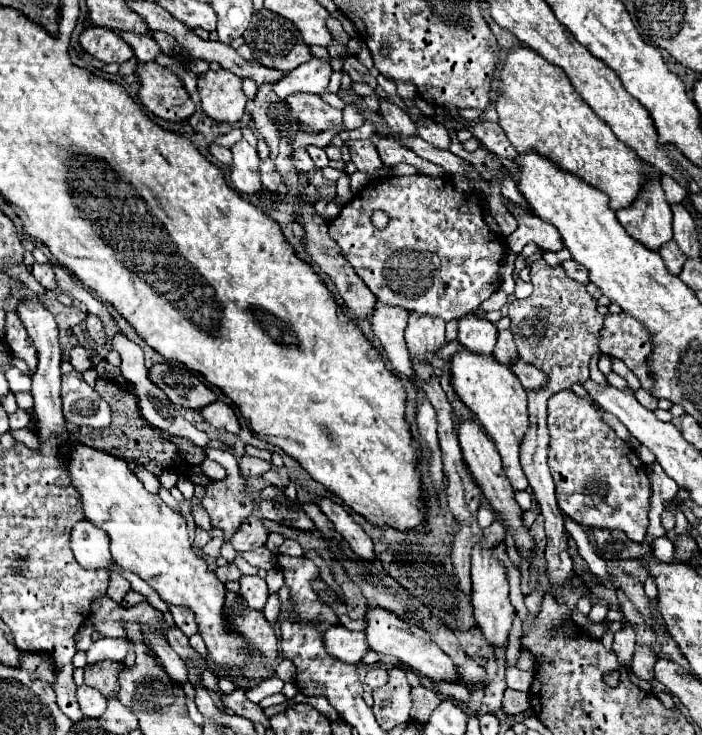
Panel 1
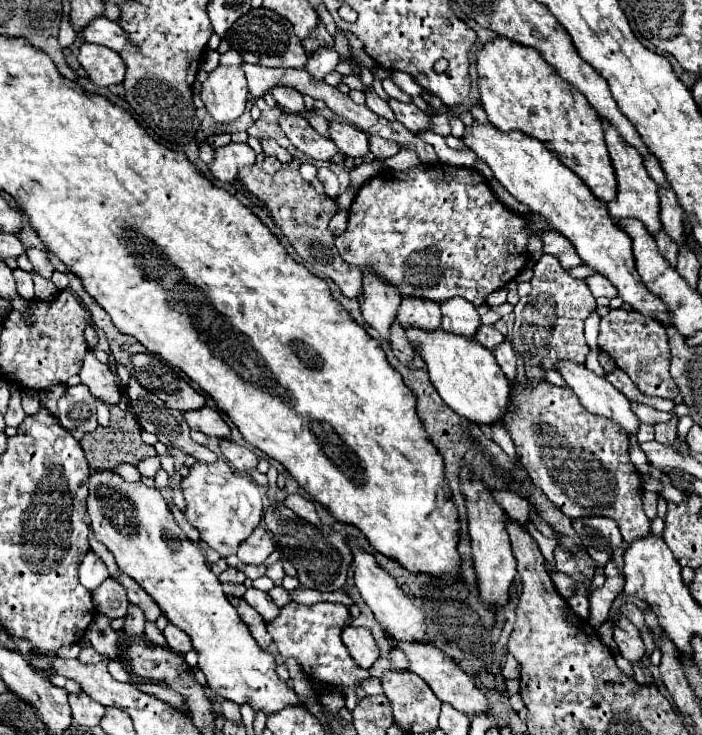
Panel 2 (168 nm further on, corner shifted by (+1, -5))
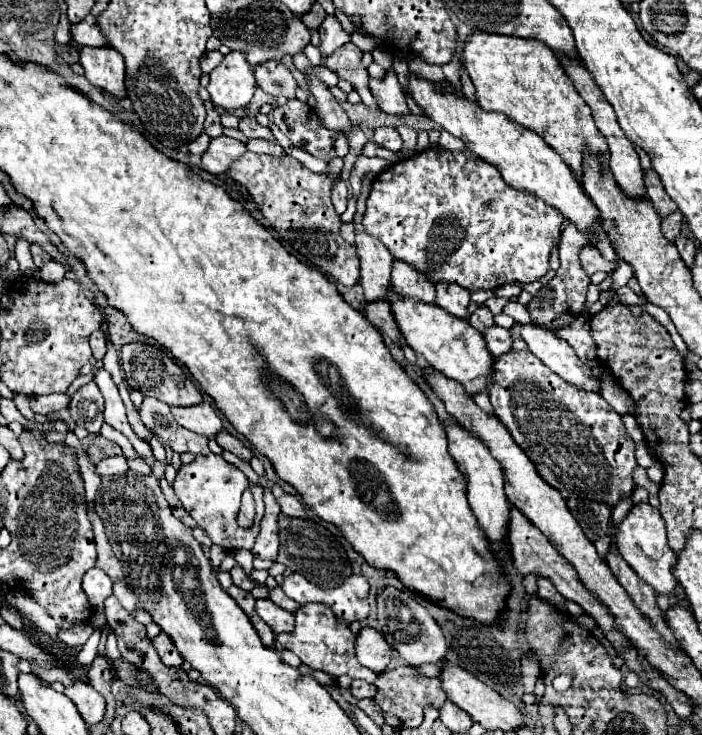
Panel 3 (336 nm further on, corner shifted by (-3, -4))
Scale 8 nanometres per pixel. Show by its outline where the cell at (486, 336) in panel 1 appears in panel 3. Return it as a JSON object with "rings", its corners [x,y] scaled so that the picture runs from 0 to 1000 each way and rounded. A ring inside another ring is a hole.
{"rings":[[[623,386],[623,416],[631,419],[634,424],[651,430],[651,433],[665,433],[665,416],[671,411],[671,397],[651,389],[651,386]]]}

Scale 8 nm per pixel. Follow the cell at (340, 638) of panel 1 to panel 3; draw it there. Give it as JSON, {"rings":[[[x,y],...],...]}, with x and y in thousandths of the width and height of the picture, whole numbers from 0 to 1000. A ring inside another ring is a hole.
{"rings":[[[523,852],[523,854],[514,854],[509,863],[506,890],[509,890],[509,898],[514,906],[523,906],[540,917],[554,903],[557,882],[551,879],[548,868],[537,857]]]}

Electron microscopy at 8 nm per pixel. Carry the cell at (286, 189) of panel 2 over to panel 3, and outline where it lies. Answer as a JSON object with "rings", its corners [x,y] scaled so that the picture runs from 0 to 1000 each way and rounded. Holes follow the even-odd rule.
{"rings":[[[349,207],[338,220],[332,220],[323,237],[355,259],[372,291],[397,316],[400,327],[406,327],[420,340],[420,348],[432,359],[443,365],[449,362],[477,384],[486,384],[497,392],[511,384],[511,351],[506,335],[494,332],[483,318],[486,297],[477,291],[472,278],[474,248],[463,237],[437,231],[415,212],[389,215],[360,207]]]}

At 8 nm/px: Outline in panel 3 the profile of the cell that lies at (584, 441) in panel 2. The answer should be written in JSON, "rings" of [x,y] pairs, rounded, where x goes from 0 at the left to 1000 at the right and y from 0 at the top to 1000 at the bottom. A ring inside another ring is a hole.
{"rings":[[[728,476],[717,487],[705,490],[702,506],[705,522],[697,531],[697,541],[705,555],[705,566],[725,582],[725,590],[762,631],[768,648],[793,664],[805,680],[813,675],[839,678],[876,691],[879,680],[902,675],[902,639],[907,637],[905,604],[890,585],[885,563],[879,563],[856,541],[856,536],[833,533],[805,520],[799,512],[771,495],[754,476]]]}

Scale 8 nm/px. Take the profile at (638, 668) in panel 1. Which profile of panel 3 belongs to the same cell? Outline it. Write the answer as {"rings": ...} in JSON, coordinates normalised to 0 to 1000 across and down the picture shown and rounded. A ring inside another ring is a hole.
{"rings":[[[731,688],[728,691],[728,710],[725,710],[725,735],[728,735],[728,756],[731,756],[731,767],[736,781],[748,784],[748,781],[774,781],[779,784],[788,797],[808,814],[822,819],[839,838],[848,841],[850,852],[856,857],[876,857],[876,846],[873,846],[873,835],[865,833],[865,827],[856,822],[856,816],[850,816],[848,808],[839,808],[839,803],[833,803],[833,797],[828,797],[828,786],[822,784],[822,776],[785,743],[785,737]]]}

